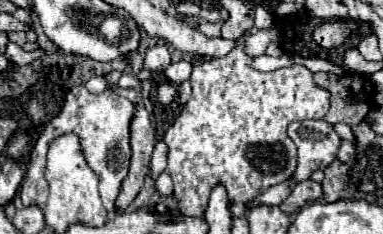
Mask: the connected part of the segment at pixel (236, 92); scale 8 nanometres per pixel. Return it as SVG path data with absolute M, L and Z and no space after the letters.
M245 32L241 38L235 40L233 50L227 54L227 58L219 58L213 62L203 62L195 66L191 74L191 86L193 96L183 106L175 122L167 128L163 142L169 148L169 162L167 172L173 178L175 186L175 200L179 204L179 212L183 216L203 216L207 210L209 194L211 190L221 184L225 186L229 200L233 202L231 212L233 216L245 216L247 202L253 200L257 194L265 192L269 186L281 184L291 178L295 166L297 166L297 150L291 138L287 136L287 126L293 120L305 120L305 118L323 118L329 110L329 94L327 90L315 86L313 74L303 66L289 66L279 68L277 72L257 72L251 68L253 58L245 52L245 38L249 32Z

